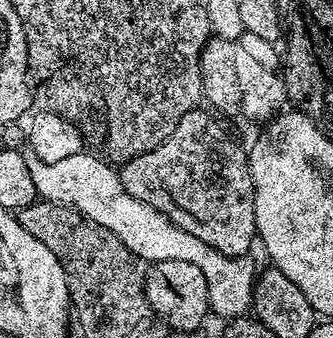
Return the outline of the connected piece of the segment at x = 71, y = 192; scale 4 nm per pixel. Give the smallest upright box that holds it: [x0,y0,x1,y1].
[27,152,259,320]

